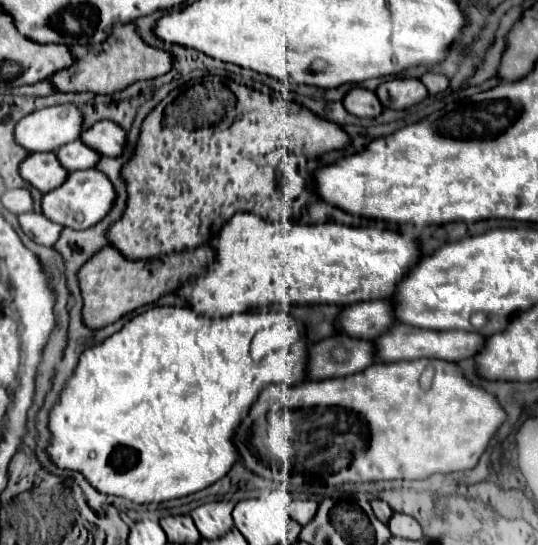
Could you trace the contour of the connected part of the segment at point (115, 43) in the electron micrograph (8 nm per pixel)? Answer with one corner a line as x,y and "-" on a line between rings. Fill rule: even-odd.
128,23
128,25
118,25
110,33
110,37
106,41
102,41
100,45
90,45
88,53
82,55
80,61
76,61
72,67
56,73
56,77
52,77
50,81
58,87
58,91
64,91
64,93
68,93
68,91
72,91
72,93
80,93
80,91
114,93
136,81
160,77
160,75
168,73
172,69
172,65
174,65
172,53
144,43
144,39
138,35
136,25

